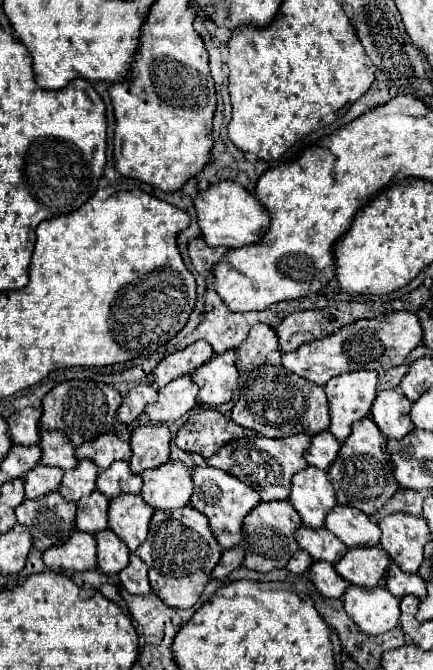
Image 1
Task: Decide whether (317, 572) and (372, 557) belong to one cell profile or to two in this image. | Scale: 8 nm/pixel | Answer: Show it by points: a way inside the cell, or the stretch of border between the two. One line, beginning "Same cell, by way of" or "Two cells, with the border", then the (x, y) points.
Two cells, with the border (334, 565), (335, 570), (339, 573), (339, 576), (341, 576), (341, 578), (344, 578), (347, 582), (350, 582), (350, 585)

